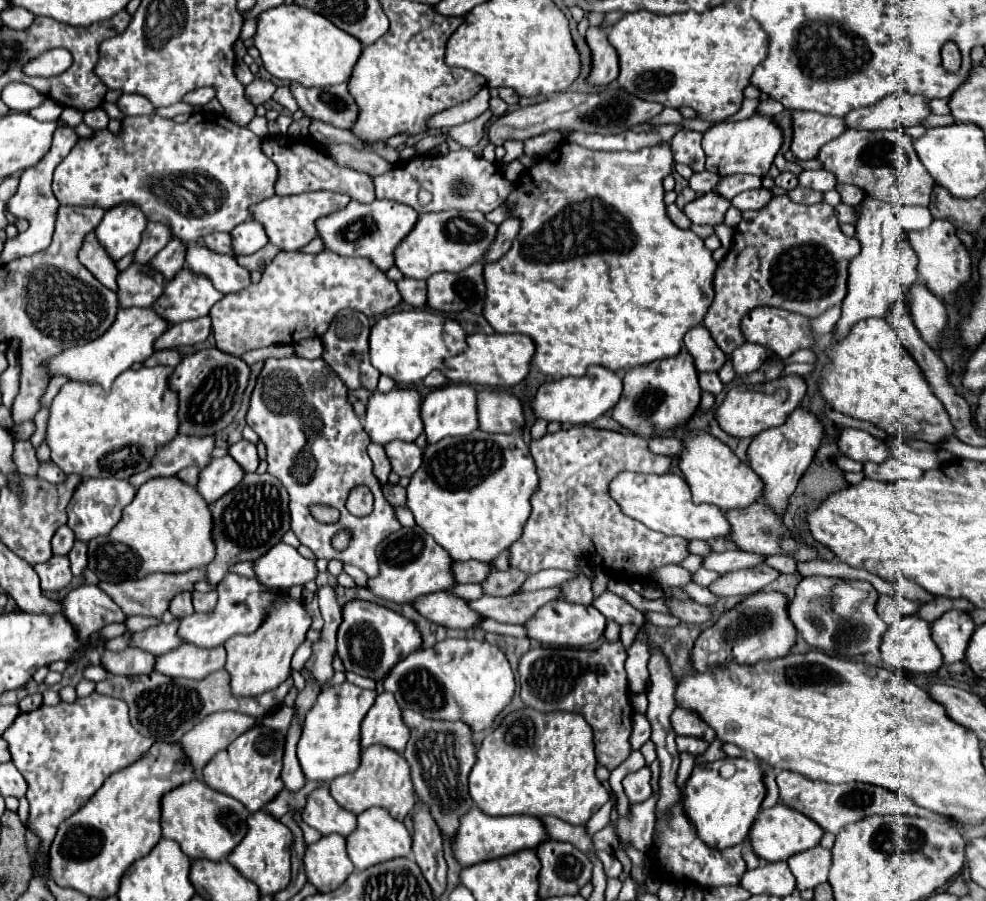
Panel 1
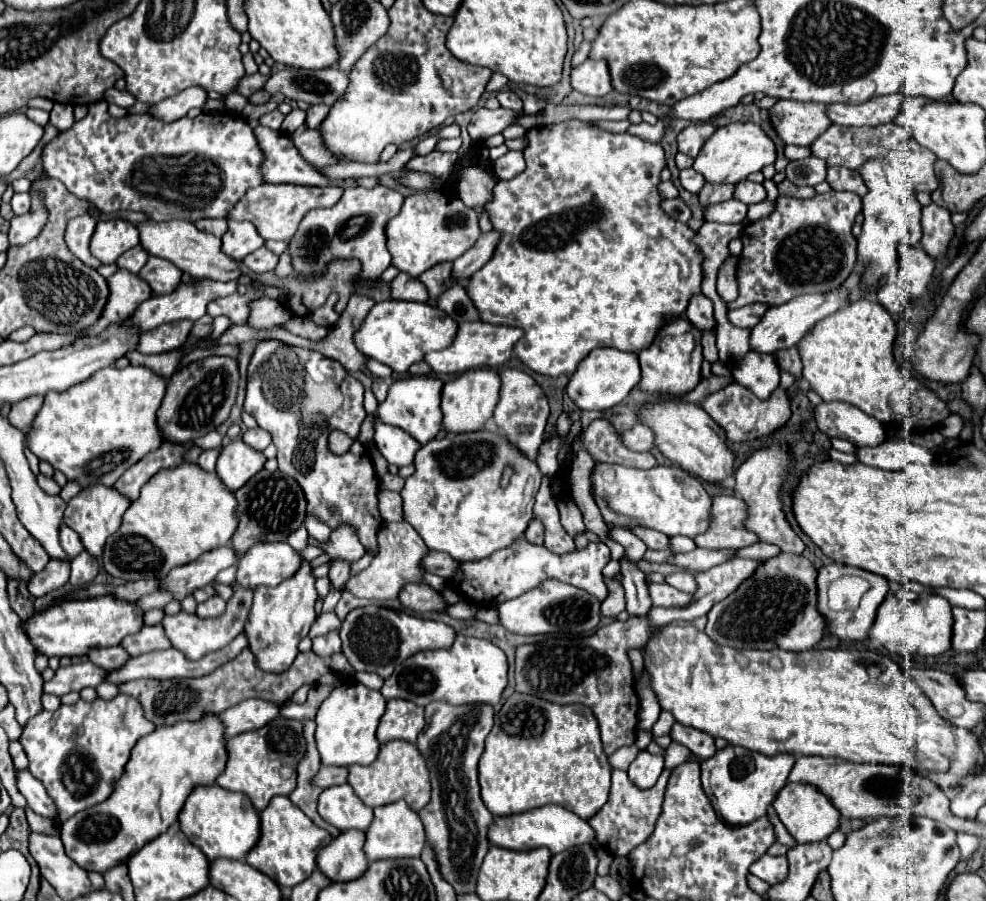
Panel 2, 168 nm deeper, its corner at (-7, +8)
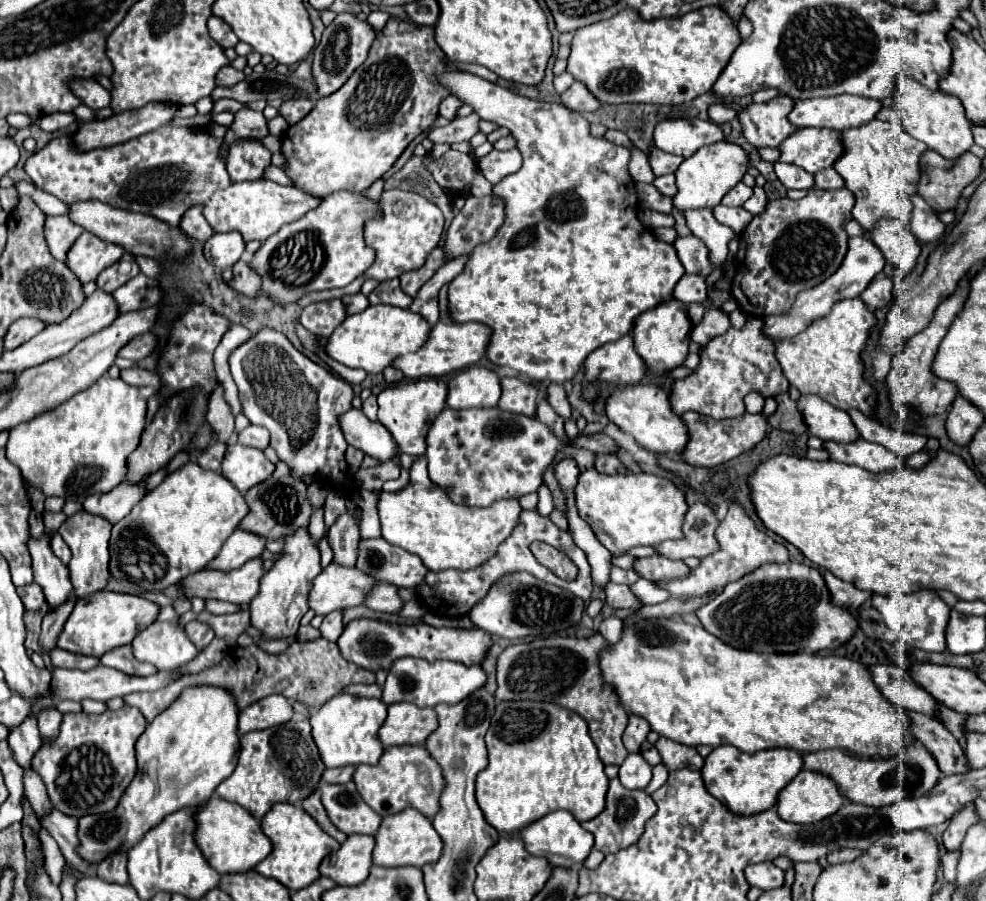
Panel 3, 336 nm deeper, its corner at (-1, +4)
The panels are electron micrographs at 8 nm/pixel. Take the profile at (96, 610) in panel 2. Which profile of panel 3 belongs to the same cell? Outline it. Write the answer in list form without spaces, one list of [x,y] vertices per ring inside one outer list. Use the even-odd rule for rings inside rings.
[[[113,591],[93,593],[91,597],[79,599],[75,603],[75,609],[71,611],[69,619],[63,625],[63,631],[57,637],[57,647],[69,653],[101,657],[103,653],[115,647],[129,645],[147,625],[155,621],[157,611],[159,607],[155,603],[135,597],[135,595],[123,595],[123,593],[113,593]]]

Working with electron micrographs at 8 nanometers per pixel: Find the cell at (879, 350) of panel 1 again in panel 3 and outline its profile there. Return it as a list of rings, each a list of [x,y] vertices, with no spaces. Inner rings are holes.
[[[859,297],[845,299],[835,303],[827,317],[811,323],[803,333],[777,343],[775,355],[779,357],[787,381],[799,389],[801,395],[817,395],[843,411],[857,409],[865,417],[875,417],[877,389],[863,377],[865,365],[861,359],[875,325],[875,315]]]

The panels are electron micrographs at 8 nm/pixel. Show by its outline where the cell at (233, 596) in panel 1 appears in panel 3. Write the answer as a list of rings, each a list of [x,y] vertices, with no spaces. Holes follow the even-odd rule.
[[[167,621],[151,623],[131,645],[139,661],[149,661],[159,671],[177,669],[199,655],[199,649],[191,643],[185,629]]]

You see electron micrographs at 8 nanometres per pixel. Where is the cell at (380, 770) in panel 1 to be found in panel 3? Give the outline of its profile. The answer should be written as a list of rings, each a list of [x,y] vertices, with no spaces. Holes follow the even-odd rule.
[[[423,745],[387,747],[375,767],[359,765],[355,769],[353,783],[357,785],[357,791],[363,801],[379,815],[393,815],[407,807],[413,807],[431,819],[439,811],[439,793],[443,789],[443,777],[439,765],[431,759]]]

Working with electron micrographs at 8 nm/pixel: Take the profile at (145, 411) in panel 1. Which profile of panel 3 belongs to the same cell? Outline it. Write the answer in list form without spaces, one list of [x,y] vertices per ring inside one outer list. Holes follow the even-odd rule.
[[[103,375],[95,385],[91,385],[89,389],[85,389],[85,391],[81,391],[81,393],[75,393],[75,397],[71,397],[71,399],[65,401],[65,403],[61,403],[59,407],[49,409],[49,411],[45,411],[45,413],[39,413],[33,421],[25,421],[23,425],[17,425],[15,429],[11,429],[11,431],[9,431],[9,441],[7,441],[7,457],[21,469],[23,479],[27,479],[31,487],[41,487],[45,495],[59,495],[59,497],[63,497],[63,499],[73,499],[73,501],[83,503],[91,493],[113,489],[115,485],[119,485],[119,481],[123,481],[123,479],[127,477],[127,457],[137,449],[139,437],[141,437],[145,425],[147,425],[147,399],[139,393],[139,387],[127,385],[121,377],[119,377],[119,379],[111,379],[109,375]]]

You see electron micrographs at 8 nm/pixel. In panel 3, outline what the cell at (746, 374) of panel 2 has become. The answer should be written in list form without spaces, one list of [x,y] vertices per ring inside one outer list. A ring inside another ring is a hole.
[[[751,391],[745,395],[745,409],[749,413],[761,413],[763,411],[763,395],[757,393],[757,391]]]

